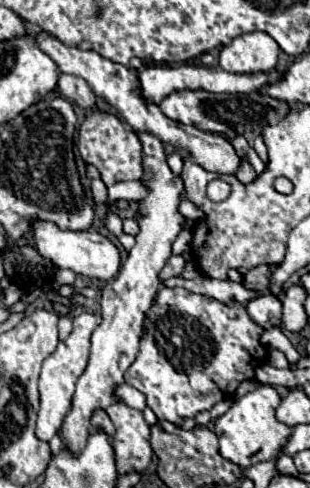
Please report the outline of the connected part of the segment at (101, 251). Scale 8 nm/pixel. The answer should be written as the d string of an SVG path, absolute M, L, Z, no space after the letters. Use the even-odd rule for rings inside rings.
M34 220L30 226L34 246L44 256L50 260L56 268L68 268L76 274L84 274L88 278L98 278L98 280L110 280L116 276L120 268L120 254L118 248L102 234L94 230L82 230L82 232L72 232L72 230L60 230L56 224L48 220Z

